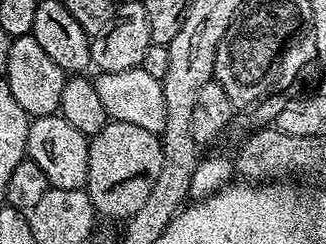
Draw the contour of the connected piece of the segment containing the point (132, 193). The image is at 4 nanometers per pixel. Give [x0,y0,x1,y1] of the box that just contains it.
[85,121,162,220]

